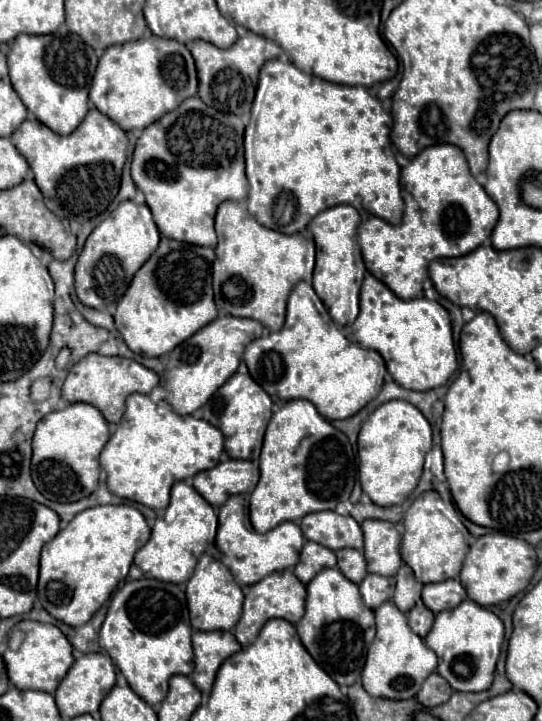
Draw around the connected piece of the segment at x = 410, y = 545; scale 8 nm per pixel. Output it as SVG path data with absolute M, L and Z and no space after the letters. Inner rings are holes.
M434 490L420 494L404 516L404 529L400 554L422 584L458 578L470 546L470 534L462 526L461 513L453 502L444 501Z

